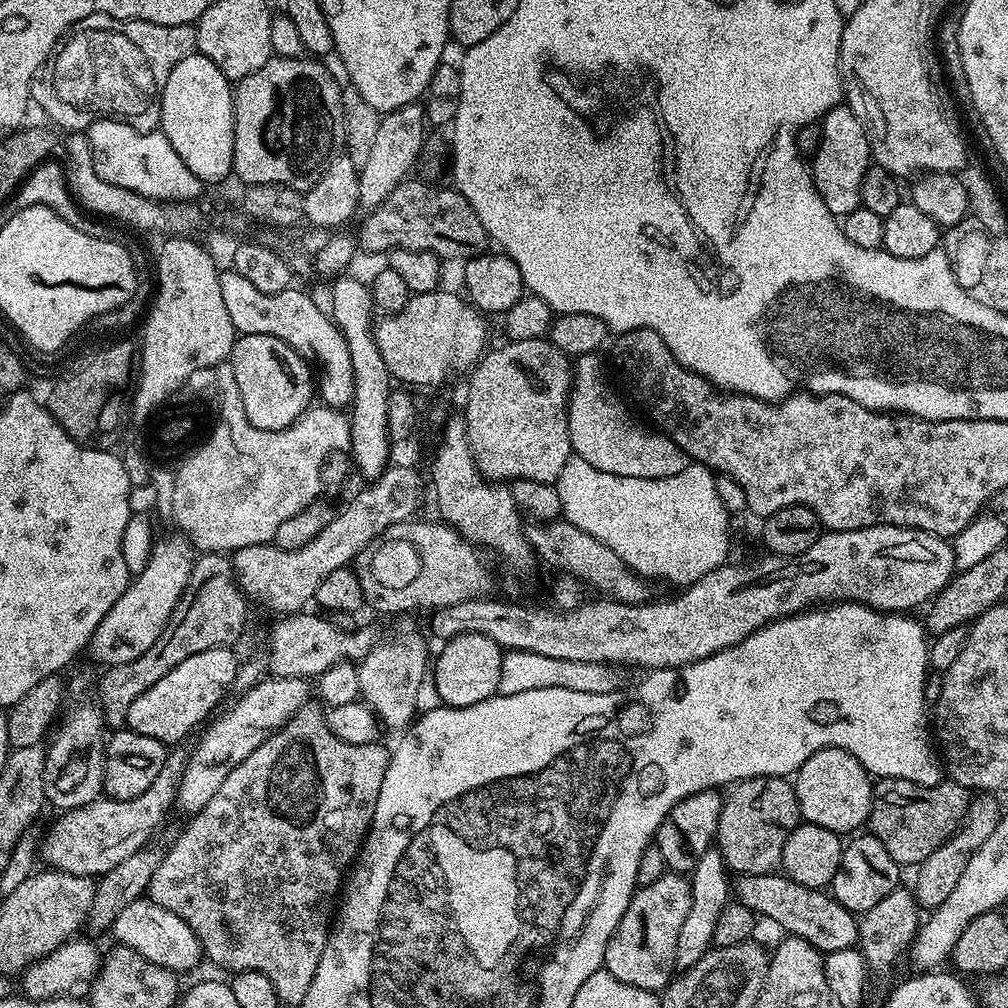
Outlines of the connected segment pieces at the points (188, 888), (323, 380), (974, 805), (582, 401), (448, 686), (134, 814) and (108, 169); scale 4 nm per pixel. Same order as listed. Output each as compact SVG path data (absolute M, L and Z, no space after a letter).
M305 706L290 718L277 732L250 758L246 758L238 766L226 774L226 782L218 786L218 794L206 802L201 812L195 813L188 824L188 829L172 844L172 849L163 853L163 860L150 878L146 891L147 899L153 900L158 906L178 914L192 927L194 934L200 939L204 947L204 956L207 959L216 960L220 968L225 968L228 974L237 972L261 972L274 982L274 990L278 994L281 1005L300 1005L306 998L306 990L310 990L310 982L314 982L314 974L318 970L318 962L322 958L322 950L328 941L330 925L334 920L334 901L341 891L346 880L346 873L350 865L357 859L361 851L364 837L367 836L374 818L374 806L378 806L378 790L382 790L382 778L386 774L386 766L390 755L389 749L385 749L380 742L364 745L351 745L333 734L327 726L323 711Z
M249 286L240 287L233 292L231 289L230 298L226 302L226 310L230 310L230 322L236 327L237 333L270 334L284 340L301 358L314 365L318 373L319 403L329 408L347 409L354 394L350 350L346 350L346 338L342 338L331 315L325 309L323 312L304 292L289 290L266 294Z
M992 794L973 795L968 801L968 815L964 817L959 830L915 869L916 881L910 884L910 891L921 909L931 910L946 902L946 897L954 890L958 878L962 878L962 874L966 871L966 862L970 862L974 850L978 850L978 846L982 846L982 842L986 842L986 838L994 834L994 826L998 826L1002 815L1002 809L996 800L999 799Z
M591 352L575 357L572 365L572 390L568 393L568 429L573 453L590 462L594 470L622 478L657 480L682 474L682 470L686 470L690 463L688 456L663 432L651 427L643 428L638 421L632 420L628 413L629 405L622 399L621 393L612 392L608 385L608 376L604 373L604 364L600 358L597 353Z
M457 634L453 640L443 641L440 657L434 660L434 675L436 677L438 694L442 705L450 708L465 708L478 702L488 700L499 693L498 678L502 678L502 658L504 652L486 634Z
M176 746L169 751L162 774L150 782L147 790L142 790L138 798L114 800L101 798L81 808L70 808L59 813L60 816L40 844L40 856L49 869L69 872L79 876L101 878L114 866L130 858L132 854L149 843L156 827L164 820L164 815L176 804L176 791L180 779L188 765L189 749Z
M96 118L91 123L86 135L92 147L94 170L106 182L154 201L169 201L172 196L181 196L184 201L184 192L202 192L202 181L178 158L163 132L139 132L115 118Z

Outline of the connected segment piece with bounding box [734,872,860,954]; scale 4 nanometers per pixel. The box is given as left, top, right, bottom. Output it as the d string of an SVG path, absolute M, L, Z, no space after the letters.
M771 872L758 876L740 876L734 884L734 896L739 903L744 904L757 917L773 920L790 936L797 936L810 946L814 946L821 954L834 950L855 948L858 944L857 913L846 910L827 891L818 888L807 888L794 882L788 876Z

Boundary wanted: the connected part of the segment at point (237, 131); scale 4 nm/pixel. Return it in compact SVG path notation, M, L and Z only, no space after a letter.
M277 56L268 60L266 66L262 66L262 70L254 70L254 74L242 78L235 85L232 97L232 105L234 106L234 162L232 163L232 170L235 179L241 180L241 185L285 184L299 192L308 192L310 186L314 186L314 182L318 182L318 178L324 173L326 166L332 161L332 157L341 151L344 142L342 84L341 81L336 81L328 73L328 68L324 64L327 63L321 62L316 58L286 58L285 56Z

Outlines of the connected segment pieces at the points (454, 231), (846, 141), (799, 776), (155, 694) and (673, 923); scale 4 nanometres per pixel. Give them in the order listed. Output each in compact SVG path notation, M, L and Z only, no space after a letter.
M419 178L405 179L373 213L361 219L358 225L360 225L359 247L368 252L387 254L393 248L426 250L445 261L463 262L471 260L473 256L483 256L490 248L488 231L484 229L482 222L478 222L478 214L474 214L474 206L470 206L470 202L466 202L466 198L462 198L462 194L457 192L455 187L423 184Z
M841 102L833 106L819 121L821 138L817 150L810 157L812 181L822 194L822 202L826 202L826 210L838 218L850 215L862 207L862 178L866 178L866 170L873 163L872 151L866 130L862 122Z
M823 748L818 750L813 756L806 758L806 762L794 776L794 787L801 817L807 823L814 826L822 826L831 832L841 834L855 833L867 825L868 815L872 809L873 783L873 777L864 769L862 762L858 762L858 758L854 758L854 754L850 754L841 748Z
M231 647L215 648L185 658L178 666L174 666L174 670L170 670L170 674L154 682L146 694L141 694L133 702L126 721L127 727L138 734L146 734L146 738L158 738L169 746L184 742L192 731L195 733L221 707L219 704L223 702L228 687L231 689L235 685L238 659L232 651Z
M665 871L658 882L650 886L639 886L622 914L622 922L614 930L604 951L603 971L614 974L618 982L638 986L647 992L659 993L667 988L674 978L678 933L682 931L682 921L690 910L692 901L691 883L683 875Z

